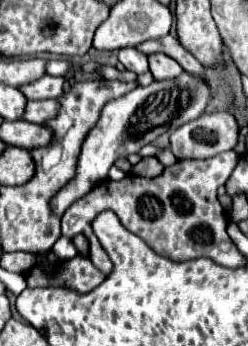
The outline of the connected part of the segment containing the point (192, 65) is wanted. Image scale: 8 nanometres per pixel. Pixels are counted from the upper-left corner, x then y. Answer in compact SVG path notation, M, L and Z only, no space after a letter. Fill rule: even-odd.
M171 34L165 36L165 38L157 38L157 40L153 40L153 42L143 42L143 44L139 44L137 48L139 48L139 50L145 50L145 54L157 54L157 52L167 54L167 56L175 58L175 60L185 68L185 72L189 72L191 76L195 76L195 78L199 78L199 80L207 80L207 74L205 74L203 66L201 66L201 64L179 44L179 40L173 38Z

